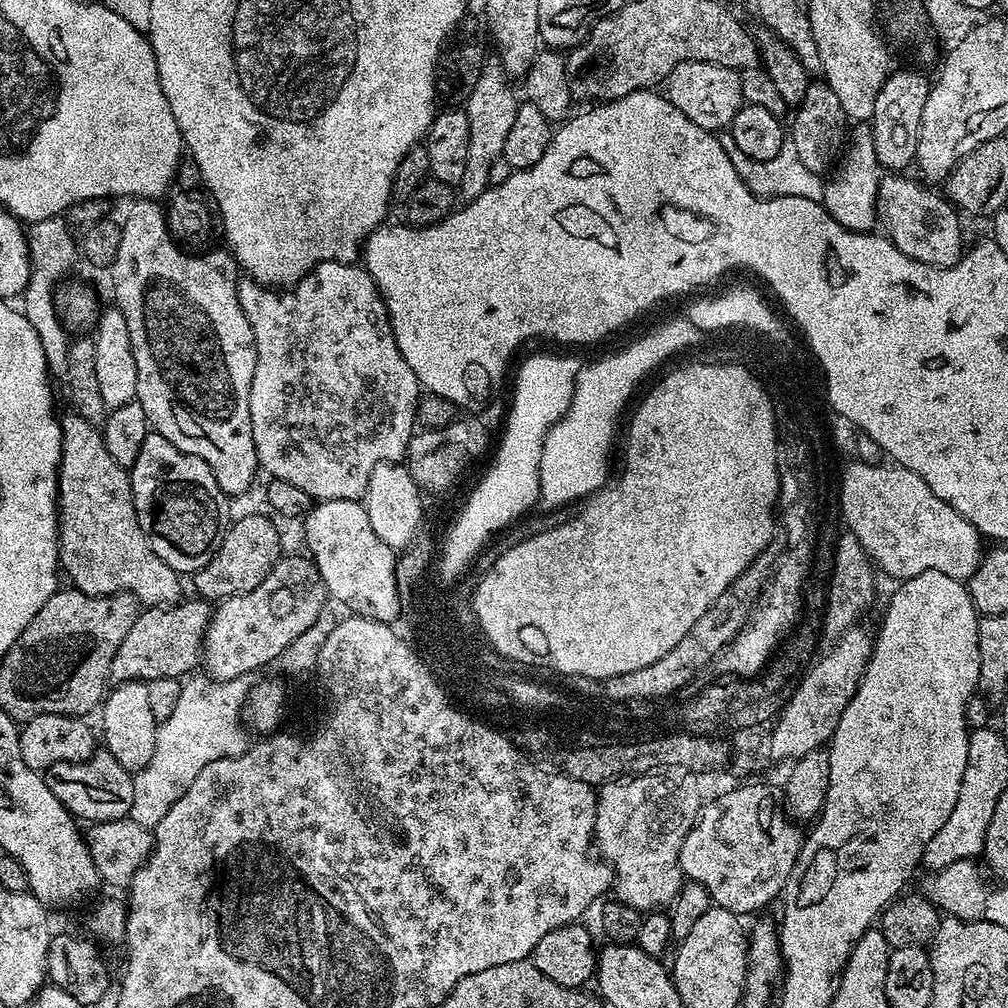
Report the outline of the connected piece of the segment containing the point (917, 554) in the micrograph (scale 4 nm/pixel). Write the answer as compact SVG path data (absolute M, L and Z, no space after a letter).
M861 460L854 461L848 480L842 486L842 506L849 531L860 542L864 552L884 575L905 580L935 570L947 574L955 580L967 581L980 564L983 557L983 547L979 532L970 521L962 518L949 503L943 502L930 489L926 480L913 471L906 470L900 465L870 464Z

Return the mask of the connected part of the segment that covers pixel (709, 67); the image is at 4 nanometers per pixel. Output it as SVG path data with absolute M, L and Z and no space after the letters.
M693 60L672 68L666 81L666 95L676 112L686 114L686 118L690 118L694 126L702 126L713 134L727 129L738 110L746 103L742 76L737 69Z

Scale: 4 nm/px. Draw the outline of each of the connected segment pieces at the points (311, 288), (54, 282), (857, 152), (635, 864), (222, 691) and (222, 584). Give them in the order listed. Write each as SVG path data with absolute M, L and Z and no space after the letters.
M327 260L311 268L296 284L277 290L272 286L257 284L251 278L239 281L240 305L250 318L254 330L254 346L256 347L256 365L254 366L254 382L250 386L250 426L254 434L256 447L256 463L269 473L269 477L282 482L294 482L298 490L306 490L306 494L321 500L360 500L370 482L370 474L374 474L374 466L379 464L395 464L403 461L408 454L408 444L412 441L416 422L416 404L422 395L420 379L406 366L406 358L402 358L402 350L398 350L398 342L394 342L392 321L388 319L388 311L384 299L376 288L376 283L368 273L368 269L359 263L343 264L337 260Z
M63 215L50 216L46 219L33 221L27 229L28 257L31 262L31 276L22 293L22 311L27 320L37 330L39 341L42 342L43 354L46 356L49 375L56 380L66 376L68 345L70 338L67 329L56 314L55 290L67 277L76 256L80 254L77 239L68 228L67 219Z
M859 121L849 129L840 160L844 162L841 168L837 167L824 180L824 209L851 232L871 233L875 229L872 227L878 224L876 196L882 169L875 153L873 128L869 121Z
M649 774L633 775L619 782L599 785L596 794L596 821L592 831L594 844L599 855L612 867L615 899L634 906L642 914L667 909L685 883L684 871L680 869L682 842L696 825L702 807L700 788L695 782L692 776Z
M199 675L183 681L178 703L174 705L170 718L159 721L150 762L146 762L146 766L132 777L134 802L128 816L143 828L155 830L158 822L166 818L166 810L170 810L186 790L190 790L190 782L194 782L210 762L241 756L250 747L250 739L240 725L240 711L250 700L249 681L242 676L233 680L214 680L207 675Z
M244 516L241 520L233 519L214 558L210 558L210 562L206 562L206 566L199 568L191 577L196 587L195 595L207 602L219 602L231 596L246 594L254 590L254 586L259 586L266 574L270 574L281 555L280 532L266 517Z

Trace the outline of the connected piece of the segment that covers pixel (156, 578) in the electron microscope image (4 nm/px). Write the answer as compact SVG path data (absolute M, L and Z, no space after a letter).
M68 414L68 417L65 415L60 421L60 429L62 430L62 454L60 455L60 475L56 481L58 519L60 521L60 568L63 575L65 572L72 579L69 580L71 587L91 596L114 596L118 592L128 592L144 606L169 606L180 603L182 600L182 595L180 595L181 577L173 568L166 566L166 562L162 562L162 558L158 558L158 554L154 554L142 526L138 526L138 518L132 501L132 482L129 473L122 466L118 466L118 462L114 462L114 458L110 458L110 450L106 450L106 442L101 429L86 418L75 414Z

